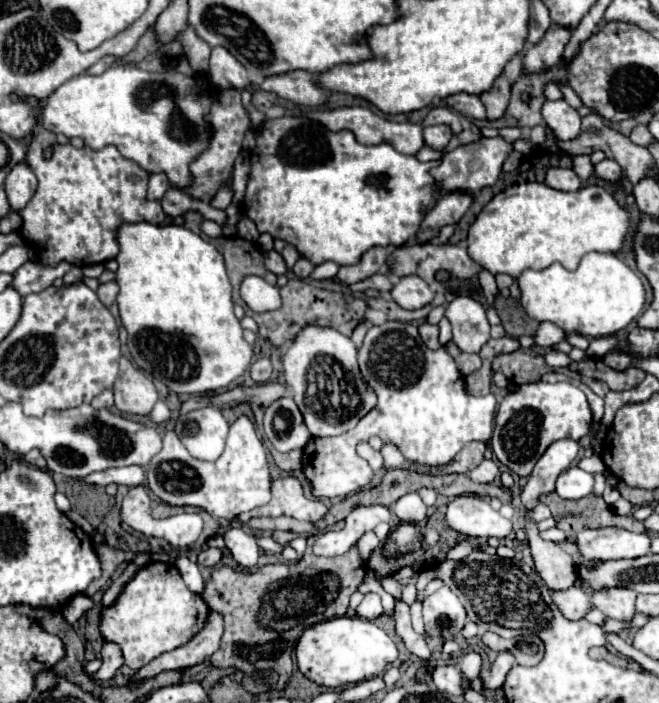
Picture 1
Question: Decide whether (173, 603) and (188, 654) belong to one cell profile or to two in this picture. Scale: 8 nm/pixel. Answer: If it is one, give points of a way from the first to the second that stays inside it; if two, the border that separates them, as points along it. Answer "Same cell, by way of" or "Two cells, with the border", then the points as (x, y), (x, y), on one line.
Two cells, with the border (136, 672), (148, 664), (148, 662), (160, 656), (160, 654), (175, 650), (192, 640), (206, 625), (206, 620), (208, 620), (211, 611)

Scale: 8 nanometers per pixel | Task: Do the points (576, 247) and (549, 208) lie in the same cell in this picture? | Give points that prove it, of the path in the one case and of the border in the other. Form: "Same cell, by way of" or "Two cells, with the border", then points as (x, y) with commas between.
Same cell, by way of (573, 246), (565, 228), (563, 209)

